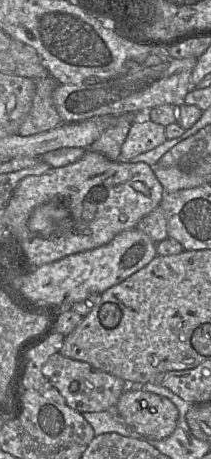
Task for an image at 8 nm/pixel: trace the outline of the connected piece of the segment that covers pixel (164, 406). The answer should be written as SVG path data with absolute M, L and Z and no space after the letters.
M128 386L113 411L134 432L153 440L169 437L178 423L178 409L172 401L138 387Z

